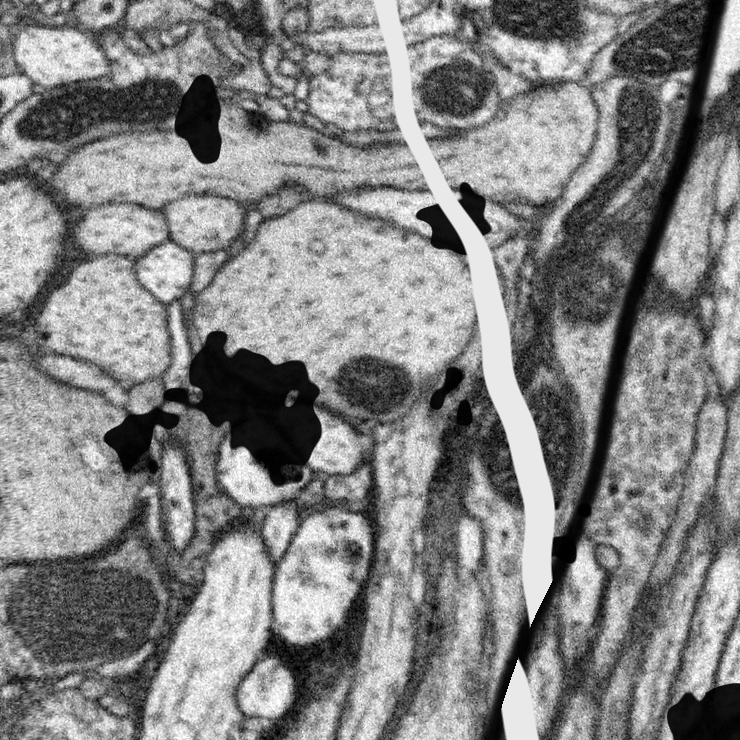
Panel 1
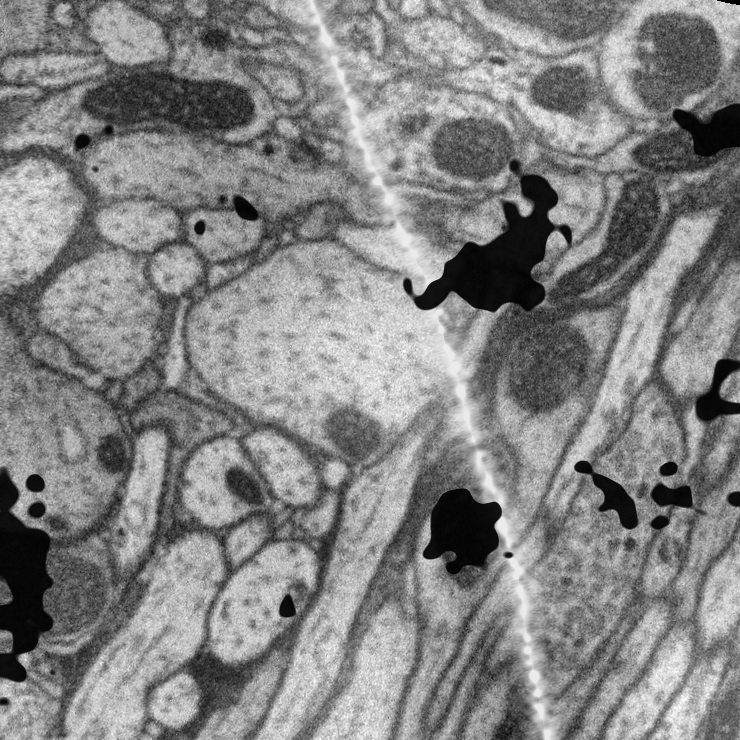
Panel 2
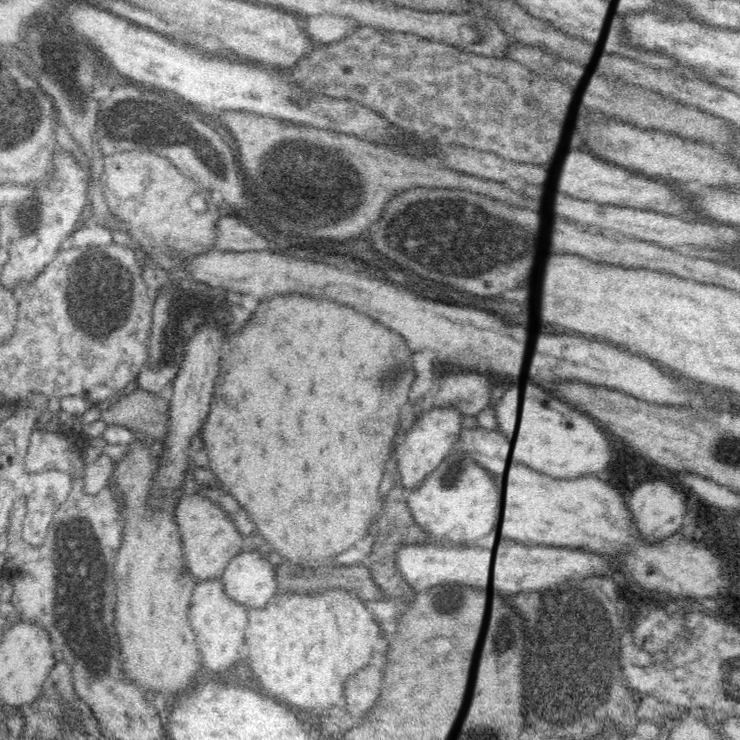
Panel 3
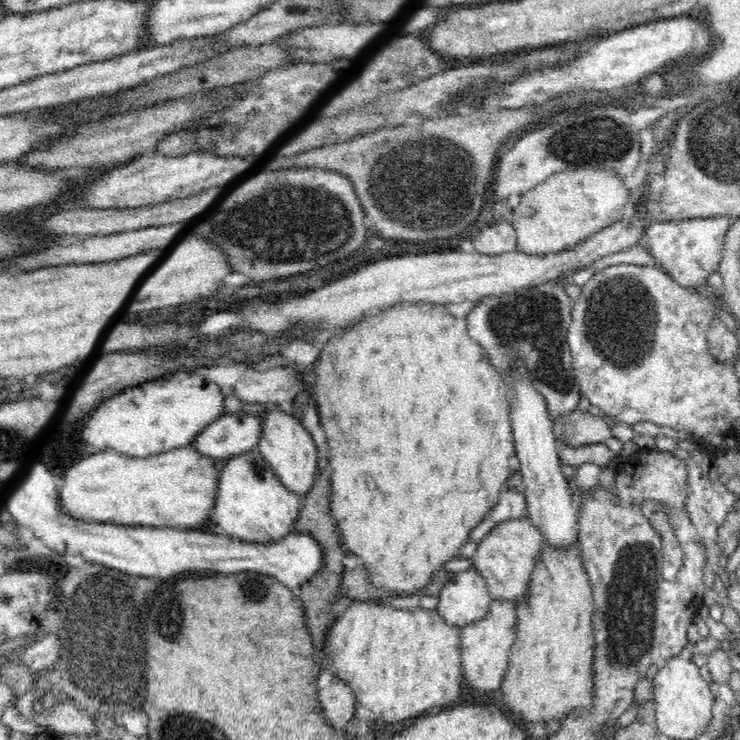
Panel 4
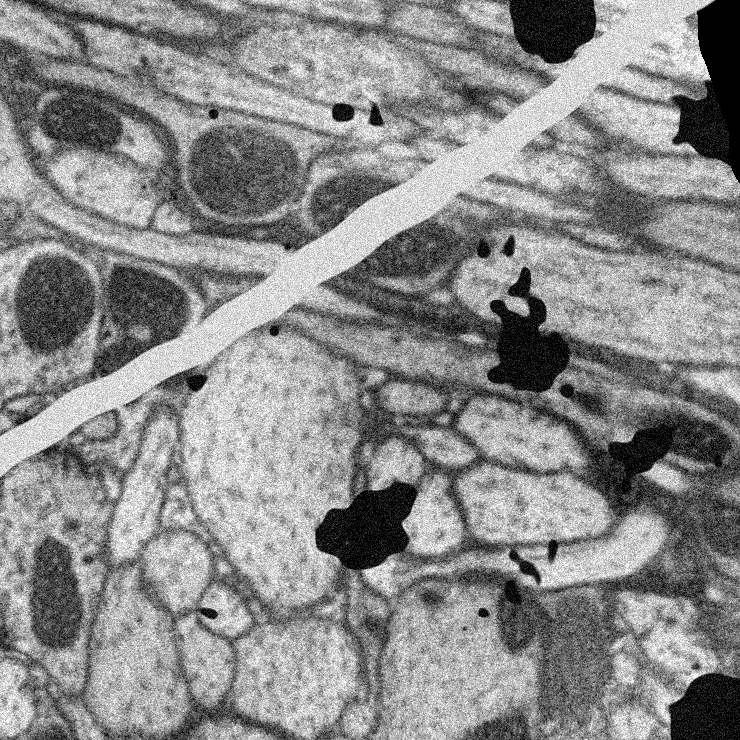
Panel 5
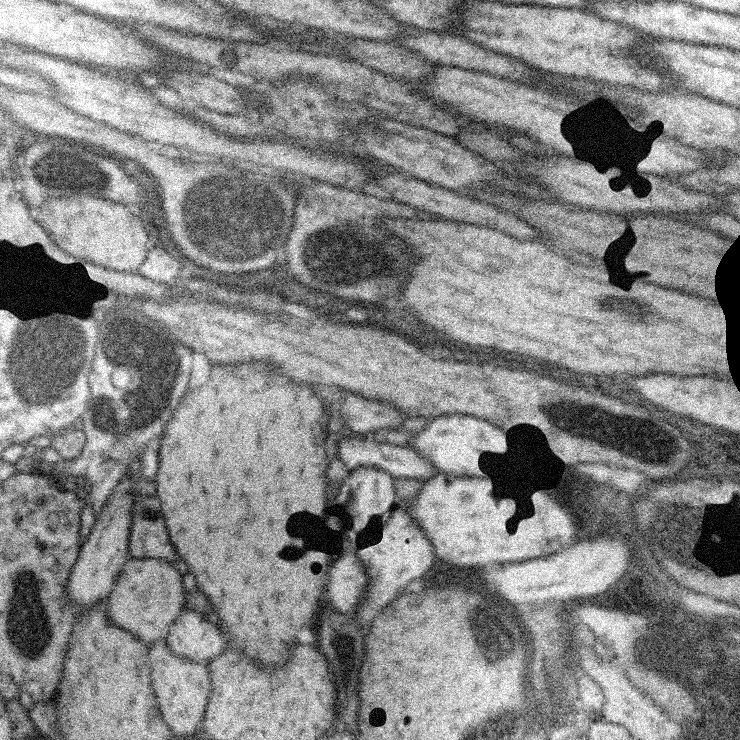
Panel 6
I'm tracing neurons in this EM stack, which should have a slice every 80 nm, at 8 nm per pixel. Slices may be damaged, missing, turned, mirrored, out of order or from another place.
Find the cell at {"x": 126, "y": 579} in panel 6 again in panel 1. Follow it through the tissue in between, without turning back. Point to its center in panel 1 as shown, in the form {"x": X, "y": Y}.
{"x": 201, "y": 223}

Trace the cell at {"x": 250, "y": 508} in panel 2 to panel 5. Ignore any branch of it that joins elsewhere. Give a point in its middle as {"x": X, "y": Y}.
{"x": 430, "y": 527}

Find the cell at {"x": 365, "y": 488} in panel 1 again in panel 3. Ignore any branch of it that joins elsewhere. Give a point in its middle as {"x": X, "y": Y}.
{"x": 471, "y": 393}

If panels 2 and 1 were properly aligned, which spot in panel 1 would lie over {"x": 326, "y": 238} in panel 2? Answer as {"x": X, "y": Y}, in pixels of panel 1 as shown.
{"x": 300, "y": 201}

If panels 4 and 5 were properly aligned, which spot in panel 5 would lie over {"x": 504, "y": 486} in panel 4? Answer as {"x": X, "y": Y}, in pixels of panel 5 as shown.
{"x": 187, "y": 487}

